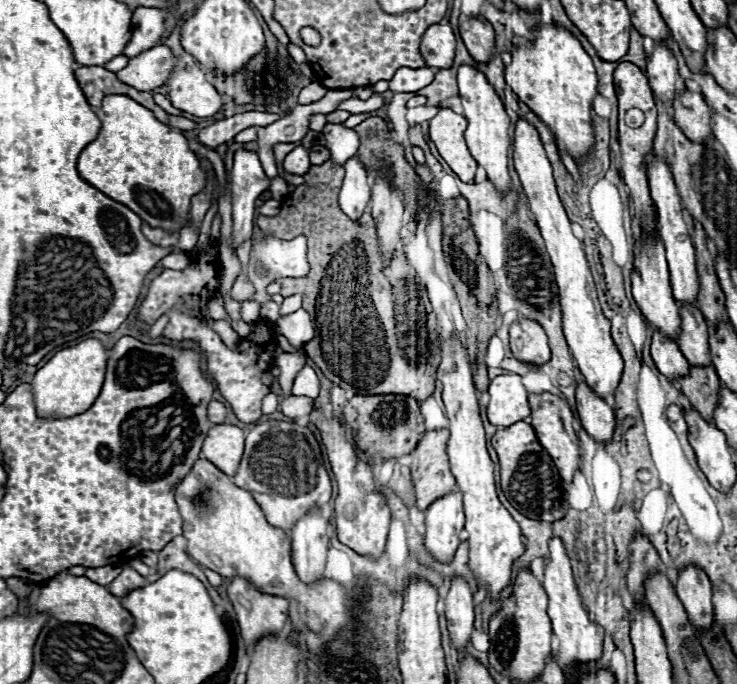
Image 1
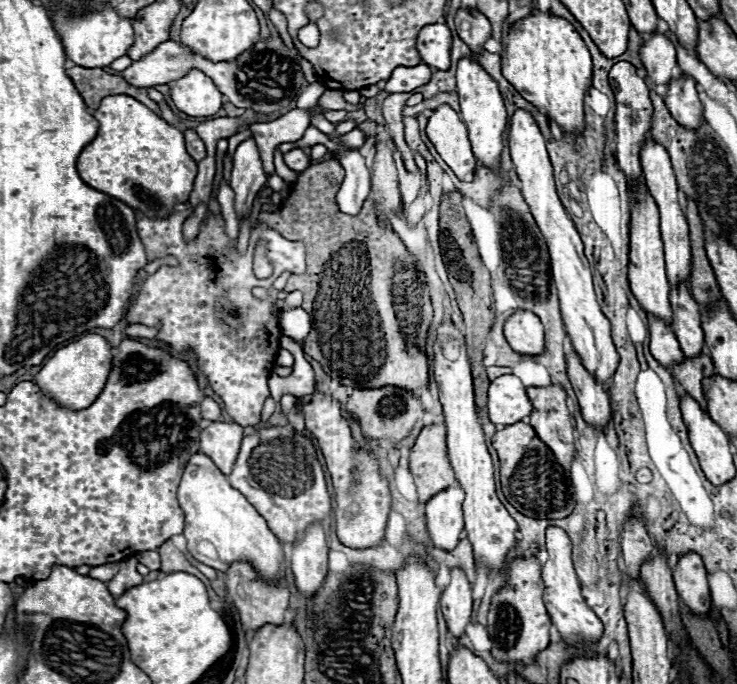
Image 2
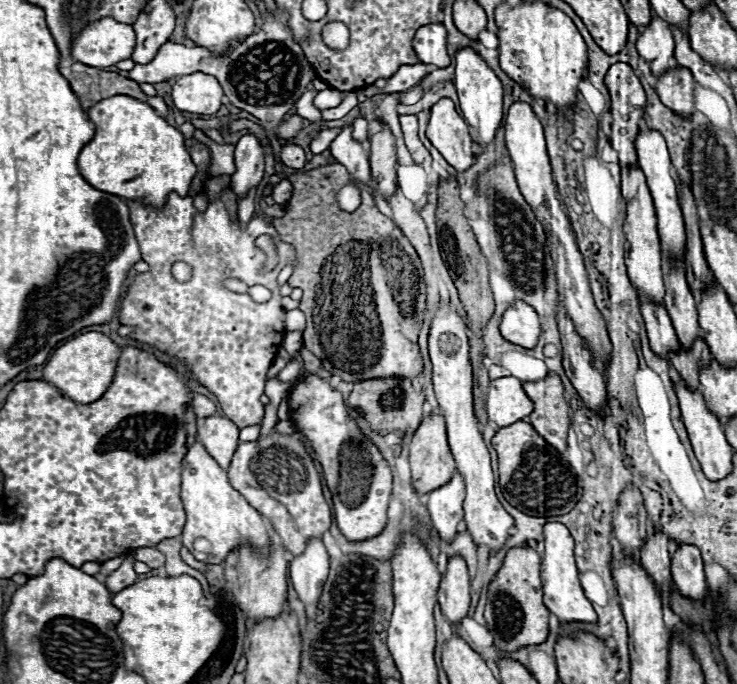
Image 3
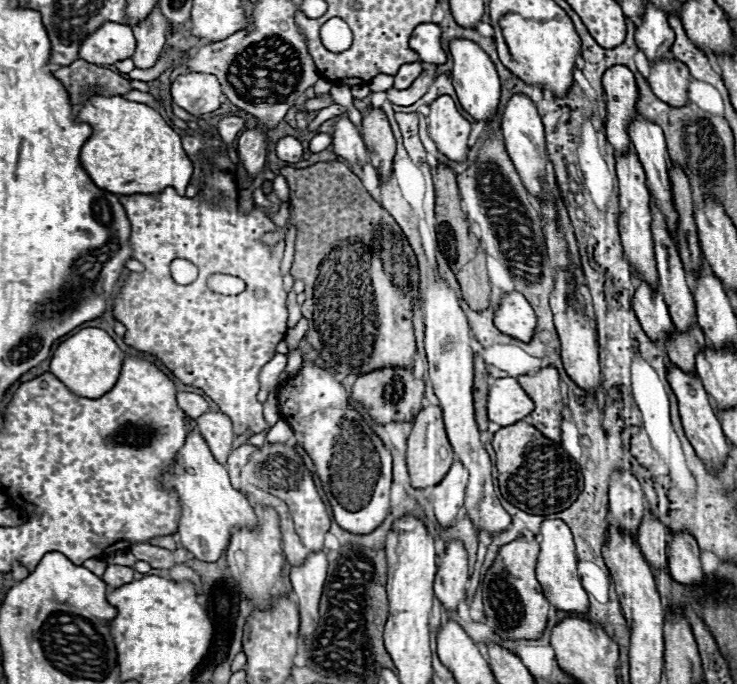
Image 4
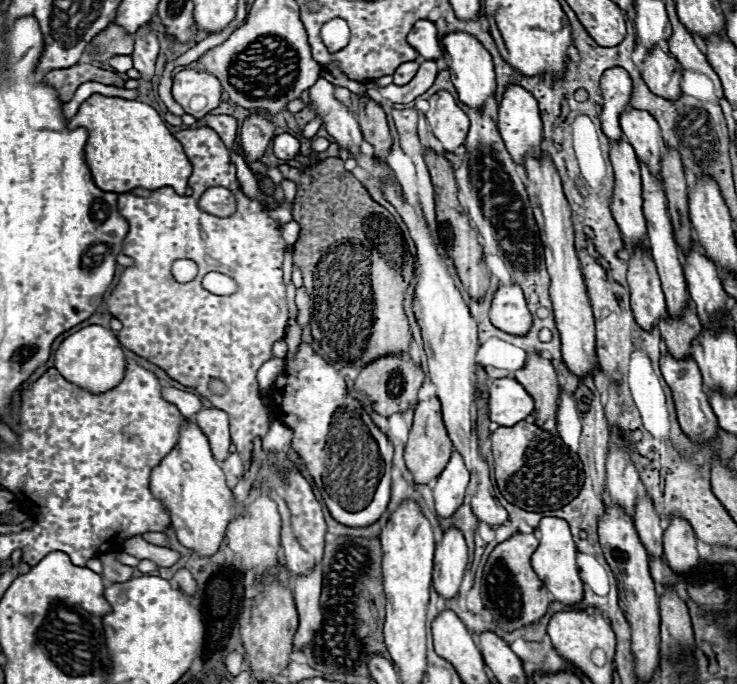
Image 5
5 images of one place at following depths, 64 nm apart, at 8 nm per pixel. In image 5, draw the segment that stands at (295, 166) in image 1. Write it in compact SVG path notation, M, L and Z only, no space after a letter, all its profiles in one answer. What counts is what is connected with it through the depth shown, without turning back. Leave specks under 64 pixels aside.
M280 134L274 138L274 154L280 160L294 160L300 154L300 142L290 134Z

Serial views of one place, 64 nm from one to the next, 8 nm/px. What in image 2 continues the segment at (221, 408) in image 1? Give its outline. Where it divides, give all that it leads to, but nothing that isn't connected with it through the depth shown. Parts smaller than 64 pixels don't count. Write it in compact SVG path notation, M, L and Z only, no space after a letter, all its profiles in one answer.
M206 398L202 402L202 418L204 420L212 420L212 422L218 422L222 416L222 410L218 406L218 402L214 402L212 398Z

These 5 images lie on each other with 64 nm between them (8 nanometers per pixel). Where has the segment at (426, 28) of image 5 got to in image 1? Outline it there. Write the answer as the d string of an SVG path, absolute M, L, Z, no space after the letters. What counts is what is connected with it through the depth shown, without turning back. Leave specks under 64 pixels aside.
M448 24L430 26L420 44L426 66L430 68L450 68L456 54L456 36Z

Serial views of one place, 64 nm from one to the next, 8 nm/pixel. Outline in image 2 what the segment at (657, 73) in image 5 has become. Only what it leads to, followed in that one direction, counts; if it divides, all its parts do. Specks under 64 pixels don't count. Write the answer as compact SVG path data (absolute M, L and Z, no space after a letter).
M682 76L680 80L672 80L666 90L664 102L680 126L688 130L698 130L702 126L702 102L692 78Z

